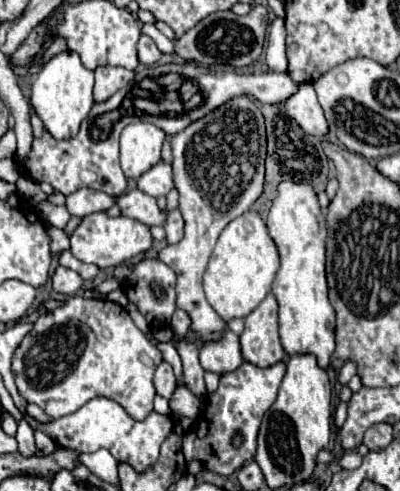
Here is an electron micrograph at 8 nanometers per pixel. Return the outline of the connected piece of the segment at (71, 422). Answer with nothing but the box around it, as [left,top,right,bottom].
[28,397,174,471]

